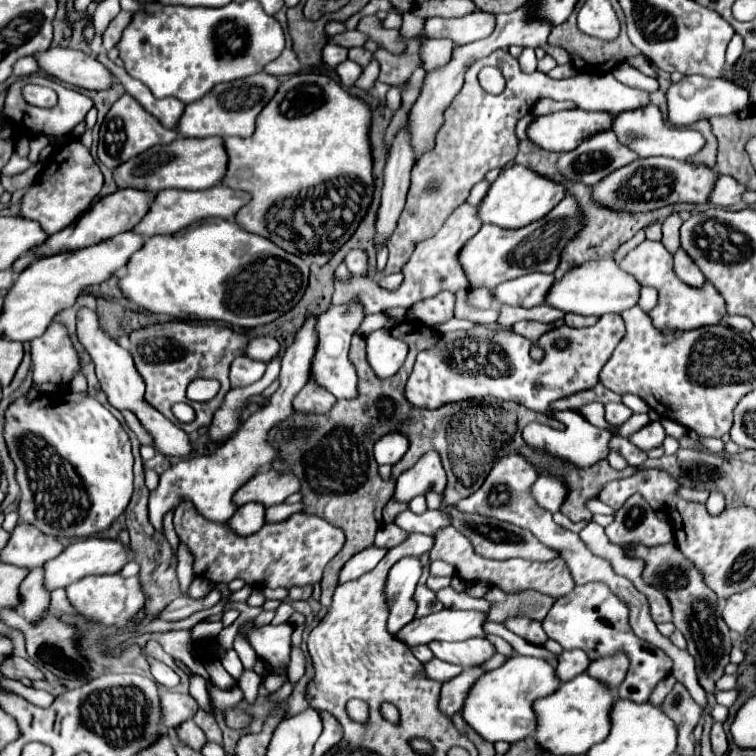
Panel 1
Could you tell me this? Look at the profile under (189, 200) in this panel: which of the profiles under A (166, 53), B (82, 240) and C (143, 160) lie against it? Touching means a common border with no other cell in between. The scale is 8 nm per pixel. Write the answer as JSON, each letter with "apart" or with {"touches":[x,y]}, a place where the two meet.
{"A":"apart","B":{"touches":[147,212]},"C":{"touches":[189,189]}}

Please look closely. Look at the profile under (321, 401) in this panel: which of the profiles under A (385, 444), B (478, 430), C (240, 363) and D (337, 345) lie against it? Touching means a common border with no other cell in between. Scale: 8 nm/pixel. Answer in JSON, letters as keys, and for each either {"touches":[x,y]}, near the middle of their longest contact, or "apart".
{"A":"apart","B":{"touches":[316,413]},"C":"apart","D":{"touches":[324,388]}}

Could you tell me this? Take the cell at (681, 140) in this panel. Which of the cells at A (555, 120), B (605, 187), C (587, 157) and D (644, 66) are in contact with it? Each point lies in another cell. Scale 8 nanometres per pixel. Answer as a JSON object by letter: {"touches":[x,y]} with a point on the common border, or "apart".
{"A":{"touches":[613,122]},"B":{"touches":[665,156]},"C":{"touches":[624,144]},"D":"apart"}

